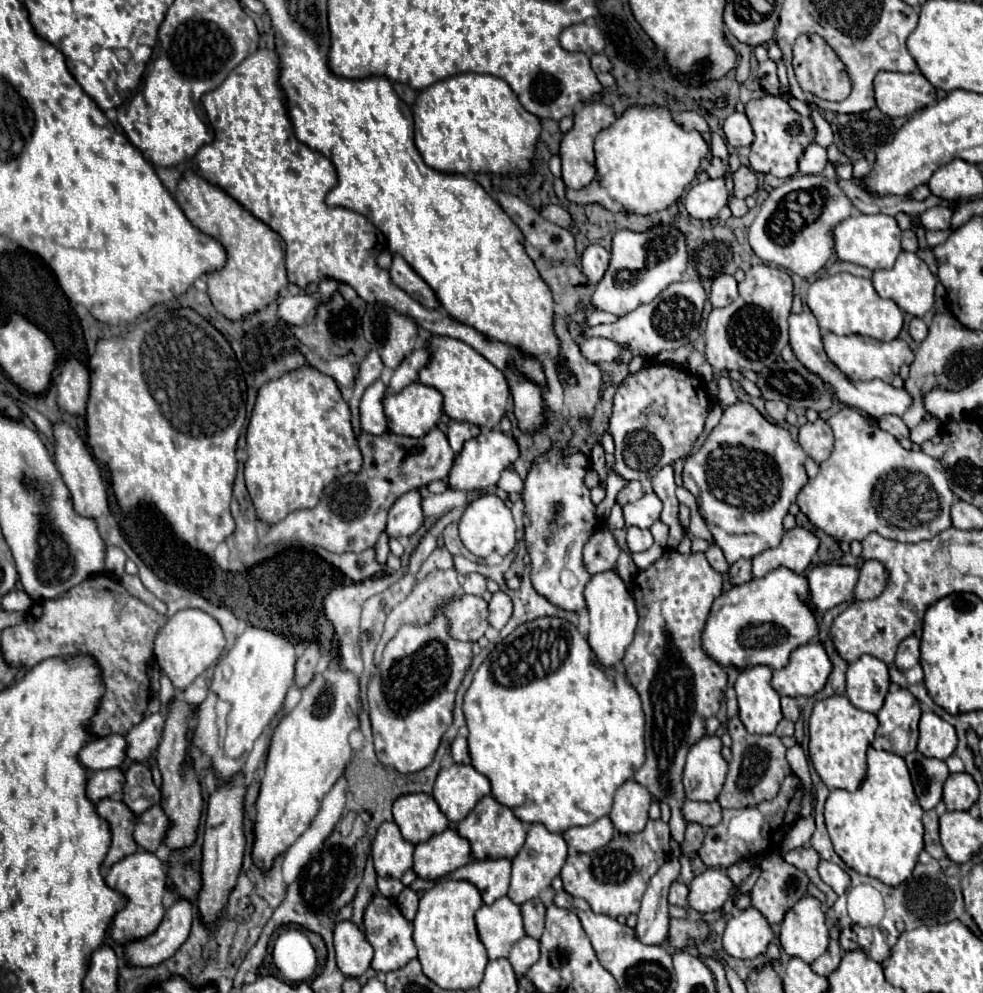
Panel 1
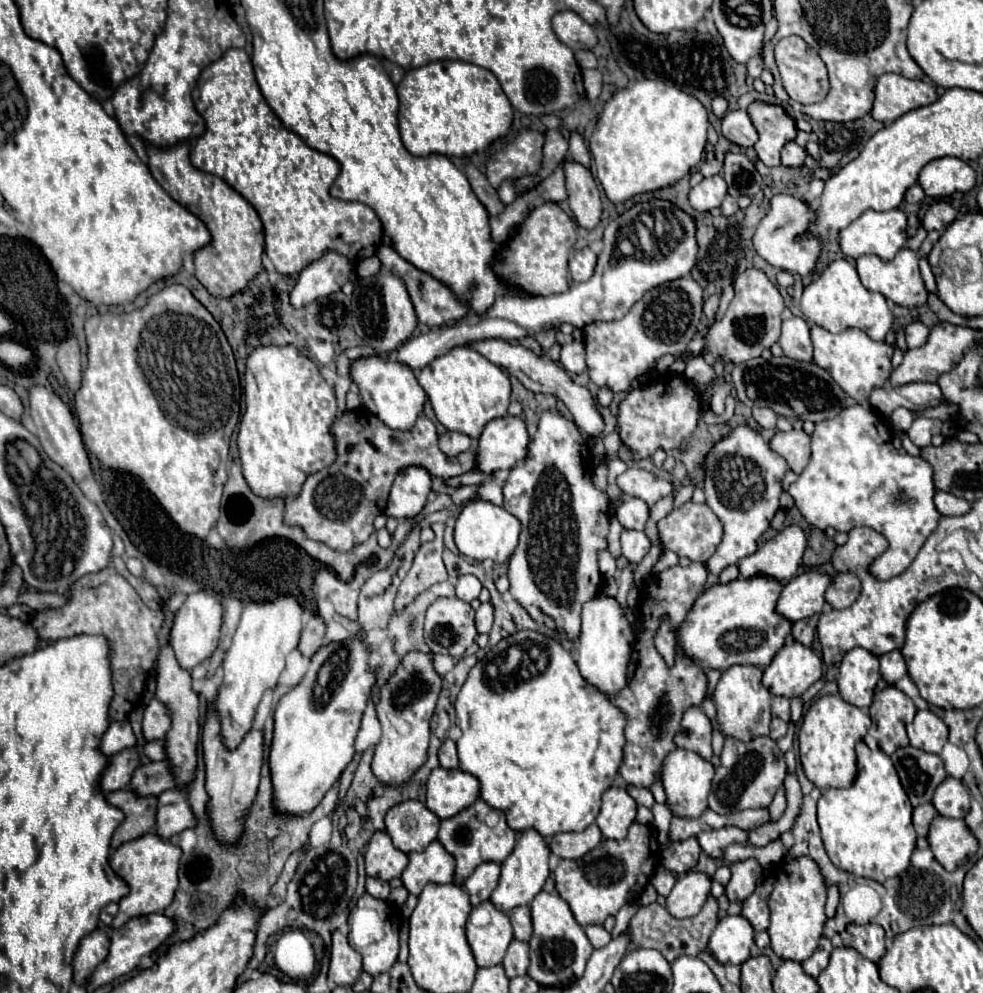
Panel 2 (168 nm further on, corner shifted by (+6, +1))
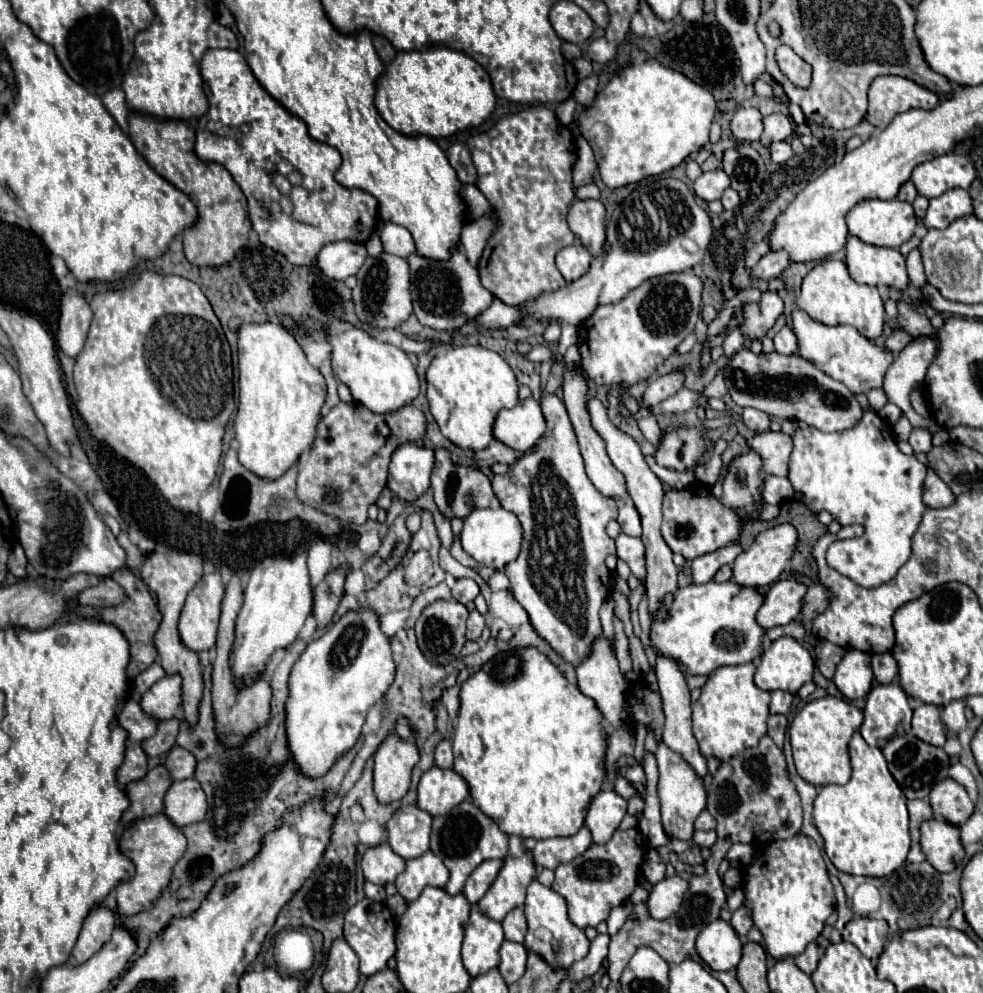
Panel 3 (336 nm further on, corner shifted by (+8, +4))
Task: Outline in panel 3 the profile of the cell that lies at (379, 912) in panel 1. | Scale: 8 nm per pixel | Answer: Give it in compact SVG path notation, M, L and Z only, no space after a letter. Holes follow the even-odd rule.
M362 899L348 913L350 915L346 917L344 939L360 959L360 973L368 977L386 969L388 959L394 957L394 951L396 951L396 945L394 945L396 923L388 907L382 903L374 903L370 899ZM354 913L366 913L366 919L372 925L374 933L368 933L368 931L350 933L350 925L356 923Z

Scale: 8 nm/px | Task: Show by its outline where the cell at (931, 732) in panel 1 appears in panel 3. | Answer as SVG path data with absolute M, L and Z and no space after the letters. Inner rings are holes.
M920 705L918 709L914 709L912 735L918 737L920 741L930 743L930 745L944 747L946 733L944 733L940 713L938 713L936 705Z

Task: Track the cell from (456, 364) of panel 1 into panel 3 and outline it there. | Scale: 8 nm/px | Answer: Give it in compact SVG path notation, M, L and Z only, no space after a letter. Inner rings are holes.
M458 345L434 357L426 371L430 411L442 435L460 449L480 451L494 439L492 427L500 409L518 403L518 383L510 365L480 345Z

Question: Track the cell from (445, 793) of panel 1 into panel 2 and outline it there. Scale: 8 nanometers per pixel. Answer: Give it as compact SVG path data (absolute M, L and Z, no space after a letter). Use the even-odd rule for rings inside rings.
M434 768L426 784L426 806L438 818L452 818L480 796L480 782L472 774L456 768Z

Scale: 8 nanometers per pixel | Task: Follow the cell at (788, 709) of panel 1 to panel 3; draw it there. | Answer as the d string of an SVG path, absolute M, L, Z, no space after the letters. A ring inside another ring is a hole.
M772 691L772 701L770 701L770 713L782 713L786 715L792 705L792 693L788 691Z

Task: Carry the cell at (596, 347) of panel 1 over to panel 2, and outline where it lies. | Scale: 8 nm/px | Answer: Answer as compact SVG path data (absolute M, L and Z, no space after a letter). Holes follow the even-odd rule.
M574 340L574 342L562 346L560 364L568 372L584 372L586 370L586 348L582 346L582 340Z

